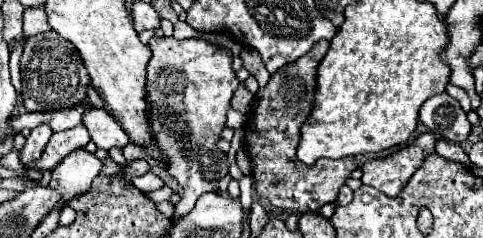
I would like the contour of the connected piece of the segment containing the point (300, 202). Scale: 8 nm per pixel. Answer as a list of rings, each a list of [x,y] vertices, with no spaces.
[[[319,41],[315,47],[289,63],[285,69],[279,69],[271,75],[269,83],[261,87],[257,95],[257,105],[249,113],[245,129],[245,151],[251,157],[253,181],[255,189],[261,197],[269,199],[273,207],[293,209],[299,213],[319,211],[325,203],[335,203],[339,187],[349,179],[349,175],[359,167],[355,157],[343,159],[319,159],[317,165],[309,167],[301,163],[295,153],[301,139],[301,125],[309,119],[311,107],[317,91],[317,65],[325,57],[329,49],[329,41]]]

